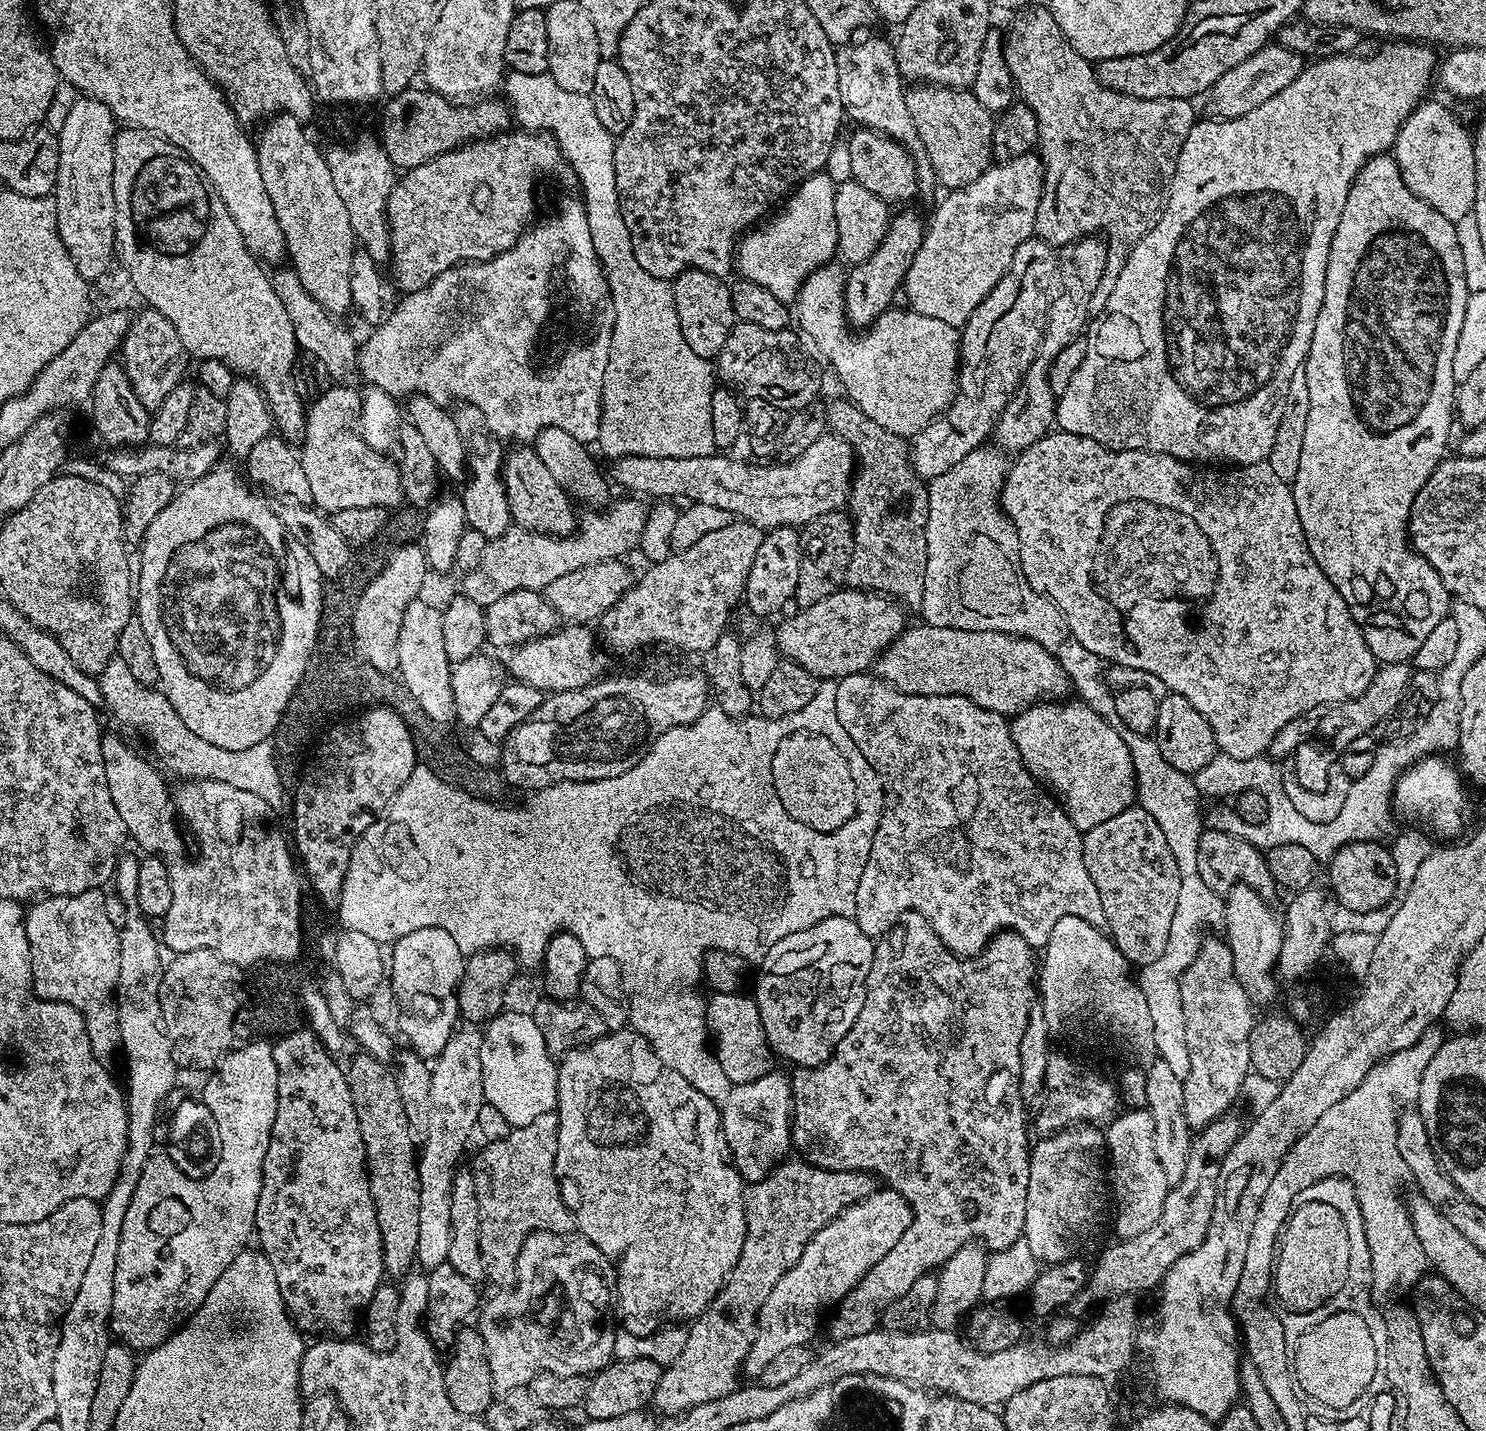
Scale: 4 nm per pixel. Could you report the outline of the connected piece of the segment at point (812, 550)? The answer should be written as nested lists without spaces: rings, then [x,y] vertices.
[[[847,511],[827,512],[814,518],[803,529],[802,570],[798,570],[798,586],[794,604],[797,609],[814,606],[822,598],[841,591],[847,585],[846,570],[850,570],[850,554],[854,554],[854,526]]]

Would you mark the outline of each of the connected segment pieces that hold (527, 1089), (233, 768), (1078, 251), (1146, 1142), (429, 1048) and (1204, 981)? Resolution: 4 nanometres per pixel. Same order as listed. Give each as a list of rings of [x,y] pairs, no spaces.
[[[505,1010],[487,1021],[483,1034],[482,1086],[486,1103],[494,1106],[512,1128],[526,1126],[534,1118],[553,1111],[558,1098],[558,1064],[546,1042],[542,1042],[532,1015]]]
[[[114,658],[98,679],[103,703],[108,703],[113,714],[122,723],[133,724],[144,731],[145,738],[152,743],[152,748],[156,751],[155,759],[165,769],[168,767],[174,775],[184,776],[180,778],[185,781],[226,782],[230,786],[238,786],[238,790],[250,790],[250,794],[258,794],[258,798],[262,798],[267,804],[279,805],[286,784],[280,779],[280,771],[276,765],[276,749],[271,739],[258,742],[246,750],[222,750],[222,746],[214,746],[214,742],[198,738],[198,734],[194,734],[194,730],[190,730],[186,722],[178,718],[174,706],[170,706],[163,691],[138,682],[138,678],[130,674],[130,666],[126,666],[126,662],[119,658]]]
[[[1099,235],[1081,236],[1071,241],[1072,248],[1061,251],[1058,256],[1058,288],[1054,299],[1049,303],[1044,326],[1044,341],[1040,343],[1040,354],[1025,375],[1024,383],[1016,391],[1012,401],[1000,416],[996,426],[995,439],[1000,439],[999,447],[1005,453],[1019,454],[1025,452],[1034,442],[1053,431],[1056,424],[1056,401],[1058,397],[1052,392],[1048,381],[1048,368],[1053,358],[1070,342],[1074,342],[1085,331],[1084,323],[1088,320],[1088,311],[1092,308],[1092,295],[1110,267],[1108,249]]]
[[[1147,1107],[1124,1111],[1106,1128],[1106,1156],[1112,1159],[1110,1192],[1116,1195],[1116,1232],[1120,1238],[1142,1234],[1158,1222],[1170,1187],[1154,1150],[1154,1118]]]
[[[441,928],[410,930],[410,934],[398,938],[395,944],[391,945],[390,983],[398,998],[398,1006],[402,1010],[399,1035],[405,1036],[412,1043],[409,1044],[411,1051],[417,1052],[425,1062],[435,1061],[436,1057],[442,1054],[442,1050],[446,1050],[446,1042],[452,1037],[457,1027],[460,1007],[456,997],[456,988],[464,973],[465,959],[466,953],[458,950],[458,942],[454,942],[454,938],[450,938],[450,934],[446,934],[446,930]]]
[[[1223,939],[1201,943],[1194,962],[1180,976],[1182,994],[1182,1018],[1186,1022],[1186,1046],[1190,1050],[1190,1062],[1184,1080],[1184,1109],[1186,1122],[1194,1130],[1201,1130],[1213,1124],[1219,1116],[1225,1115],[1228,1108],[1241,1095],[1243,1079],[1252,1067],[1250,1062],[1250,1030],[1254,1023],[1254,1005],[1248,999],[1242,982],[1234,974],[1234,958]]]

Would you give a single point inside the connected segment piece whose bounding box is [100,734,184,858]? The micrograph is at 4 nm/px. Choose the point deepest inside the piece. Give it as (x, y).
(147, 809)

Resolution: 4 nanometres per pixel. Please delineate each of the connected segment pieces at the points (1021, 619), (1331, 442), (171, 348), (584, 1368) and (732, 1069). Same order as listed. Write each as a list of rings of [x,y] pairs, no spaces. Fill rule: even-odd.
[[[985,447],[975,448],[958,466],[946,470],[938,478],[934,478],[928,484],[928,525],[926,526],[926,578],[924,579],[924,593],[922,594],[922,606],[919,611],[922,613],[923,623],[933,624],[934,626],[950,626],[958,630],[994,630],[995,632],[1005,632],[1011,636],[1024,636],[1027,640],[1038,642],[1038,646],[1051,648],[1055,650],[1062,645],[1064,639],[1070,636],[1068,625],[1064,622],[1064,615],[1060,613],[1055,604],[1047,596],[1038,594],[1026,582],[1026,574],[1022,570],[1020,561],[1020,539],[1018,530],[1012,525],[1012,522],[1003,508],[1000,507],[1000,492],[1004,488],[1004,478],[1008,474],[1010,467],[1009,461],[1004,461],[1005,457],[999,451],[988,452]]]
[[[1385,154],[1375,156],[1373,160],[1367,160],[1346,194],[1346,206],[1342,206],[1342,218],[1338,218],[1338,230],[1334,230],[1334,238],[1330,246],[1328,265],[1326,266],[1326,294],[1322,298],[1322,310],[1318,310],[1318,322],[1314,322],[1314,338],[1310,342],[1308,359],[1302,365],[1302,371],[1306,374],[1306,386],[1310,386],[1310,418],[1306,418],[1306,435],[1304,441],[1302,441],[1302,459],[1298,462],[1298,474],[1290,483],[1294,494],[1294,506],[1298,506],[1298,522],[1302,522],[1302,534],[1306,534],[1306,546],[1310,546],[1310,554],[1314,554],[1314,562],[1318,562],[1322,574],[1326,574],[1326,578],[1330,578],[1330,582],[1338,590],[1338,594],[1342,594],[1354,622],[1360,627],[1366,638],[1366,646],[1370,646],[1370,650],[1376,655],[1376,659],[1381,665],[1403,664],[1411,661],[1412,656],[1418,650],[1418,646],[1422,646],[1422,641],[1429,636],[1430,630],[1434,630],[1434,626],[1438,626],[1438,622],[1442,622],[1442,618],[1449,615],[1450,612],[1450,594],[1446,590],[1442,578],[1438,578],[1438,570],[1434,570],[1434,566],[1430,566],[1430,562],[1426,562],[1426,558],[1422,558],[1410,543],[1408,519],[1412,513],[1414,498],[1418,498],[1418,494],[1422,490],[1422,486],[1426,486],[1430,474],[1434,474],[1434,470],[1440,465],[1440,461],[1445,459],[1447,452],[1444,451],[1448,448],[1448,435],[1452,432],[1452,424],[1454,428],[1454,405],[1458,383],[1454,378],[1454,346],[1458,346],[1458,338],[1462,334],[1462,318],[1466,318],[1466,302],[1469,295],[1466,286],[1466,270],[1462,270],[1462,249],[1458,247],[1455,223],[1442,218],[1442,214],[1438,214],[1438,210],[1434,210],[1434,206],[1422,202],[1422,198],[1414,195],[1402,182],[1395,155]]]
[[[149,307],[143,311],[135,313],[132,325],[124,335],[119,355],[122,357],[124,372],[130,378],[130,386],[134,394],[138,394],[138,402],[142,402],[142,406],[149,410],[155,410],[162,406],[162,402],[166,402],[170,390],[174,390],[174,386],[185,379],[184,371],[188,368],[190,357],[186,346],[182,346],[182,338],[178,338],[178,330],[174,330],[166,314]]]
[[[532,1232],[526,1238],[516,1263],[516,1283],[507,1290],[497,1291],[497,1296],[492,1296],[488,1301],[483,1301],[478,1312],[478,1327],[482,1334],[482,1342],[486,1342],[486,1358],[490,1358],[490,1378],[494,1378],[494,1390],[496,1396],[504,1396],[510,1390],[525,1387],[539,1372],[557,1372],[563,1376],[591,1377],[601,1372],[606,1365],[614,1359],[614,1338],[618,1328],[614,1323],[614,1289],[616,1287],[616,1270],[613,1261],[609,1260],[598,1246],[584,1239],[579,1234],[563,1234],[561,1232]]]
[[[748,994],[709,995],[706,1000],[704,1019],[710,1033],[710,1044],[722,1066],[722,1074],[730,1078],[732,1085],[756,1082],[764,1075],[771,1073],[774,1066],[774,1053],[768,1047],[768,1039],[762,1026],[760,1011],[755,999]]]

